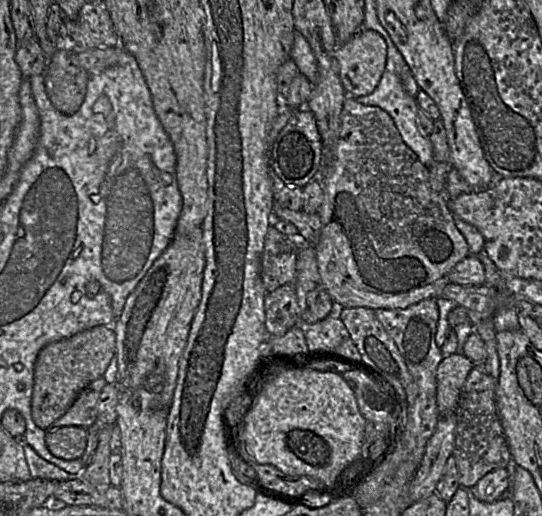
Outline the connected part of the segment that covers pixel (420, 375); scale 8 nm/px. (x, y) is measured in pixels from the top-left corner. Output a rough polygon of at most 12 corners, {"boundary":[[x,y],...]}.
{"boundary":[[436,299],[374,310],[412,376],[405,434],[426,445],[440,418]]}

